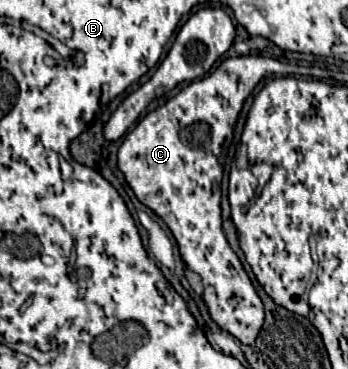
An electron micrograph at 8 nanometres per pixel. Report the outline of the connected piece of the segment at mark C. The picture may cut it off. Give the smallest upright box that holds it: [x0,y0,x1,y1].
[119,56,313,344]

